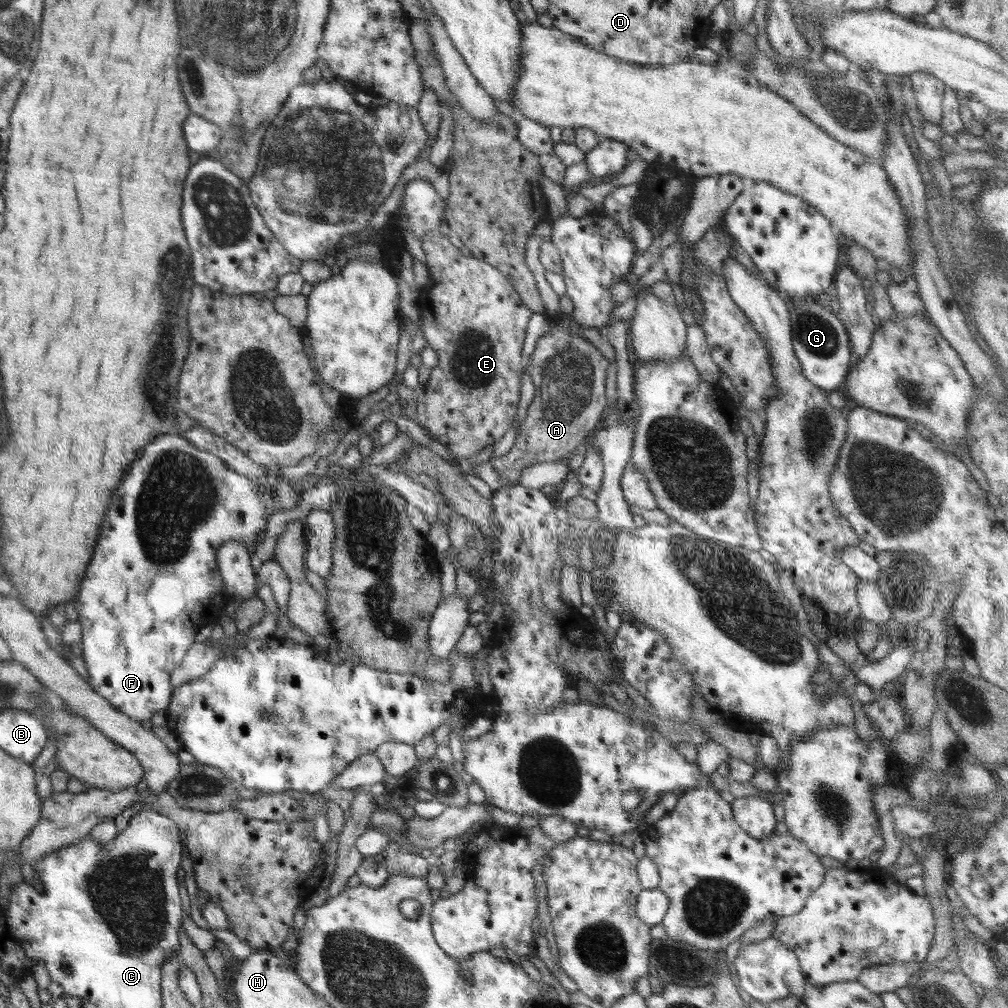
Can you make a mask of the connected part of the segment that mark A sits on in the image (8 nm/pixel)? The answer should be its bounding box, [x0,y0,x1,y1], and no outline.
[490,329,609,486]

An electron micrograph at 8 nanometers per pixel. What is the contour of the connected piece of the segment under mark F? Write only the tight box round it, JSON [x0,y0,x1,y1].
[70,433,307,721]

